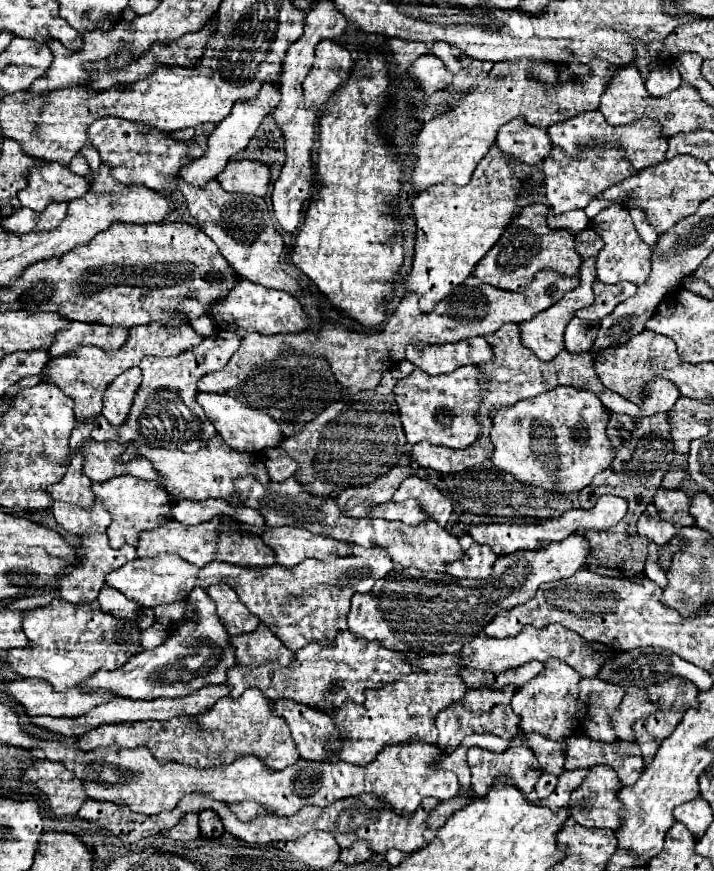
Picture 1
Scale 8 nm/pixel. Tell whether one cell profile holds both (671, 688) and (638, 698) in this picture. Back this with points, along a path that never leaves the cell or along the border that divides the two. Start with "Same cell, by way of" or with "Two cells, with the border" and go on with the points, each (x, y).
Two cells, with the border (635, 742), (634, 723), (638, 719), (647, 718), (647, 716), (653, 715), (660, 710), (660, 706), (650, 699), (648, 690)

